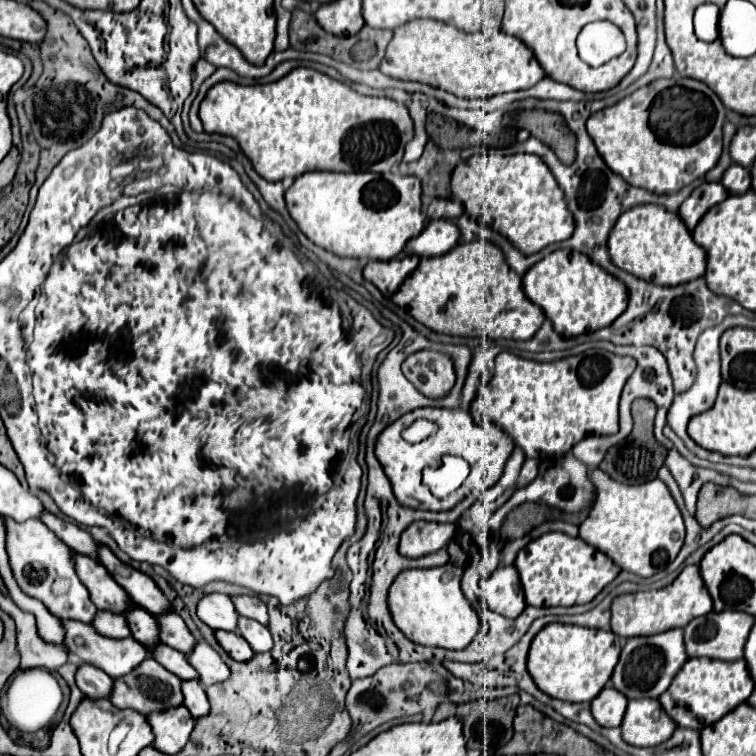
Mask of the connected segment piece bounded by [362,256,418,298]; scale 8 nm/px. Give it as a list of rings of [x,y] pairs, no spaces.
[[[416,256],[394,258],[388,262],[368,262],[362,270],[362,276],[368,282],[372,282],[386,298],[390,298],[400,288],[404,278],[414,272],[416,266],[418,266]]]

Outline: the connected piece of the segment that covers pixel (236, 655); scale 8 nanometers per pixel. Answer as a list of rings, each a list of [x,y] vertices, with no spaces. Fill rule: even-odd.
[[[214,630],[214,636],[218,640],[218,644],[234,658],[234,660],[250,660],[250,656],[254,654],[252,648],[246,644],[246,640],[242,640],[242,636],[234,634],[234,632],[226,632],[226,630]]]

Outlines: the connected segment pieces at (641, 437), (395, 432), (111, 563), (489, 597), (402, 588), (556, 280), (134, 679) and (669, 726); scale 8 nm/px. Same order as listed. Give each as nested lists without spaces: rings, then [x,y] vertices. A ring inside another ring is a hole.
[[[640,398],[632,404],[632,418],[634,418],[634,428],[632,432],[616,446],[612,446],[600,468],[610,476],[614,478],[616,482],[622,482],[622,484],[644,484],[644,482],[650,482],[658,476],[658,470],[666,458],[666,448],[662,448],[656,440],[654,440],[654,434],[652,434],[652,424],[654,424],[654,416],[656,416],[656,404],[652,400],[646,400],[646,398]]]
[[[416,408],[404,416],[400,416],[394,424],[390,424],[378,438],[376,442],[376,458],[380,460],[382,468],[384,468],[384,474],[388,476],[390,484],[392,484],[392,492],[396,496],[396,500],[406,506],[406,508],[418,508],[418,510],[434,510],[434,512],[440,512],[440,510],[450,510],[454,508],[468,492],[472,492],[474,488],[480,486],[482,482],[482,488],[488,488],[488,484],[480,478],[484,478],[482,470],[480,470],[480,460],[486,460],[488,456],[494,456],[494,464],[498,460],[498,474],[502,472],[504,468],[504,462],[506,458],[510,456],[514,448],[514,442],[504,436],[504,432],[500,432],[500,428],[496,424],[490,424],[486,428],[478,426],[474,422],[474,418],[470,416],[470,412],[464,412],[464,410],[442,410],[442,408]],[[418,418],[426,418],[430,422],[436,424],[436,432],[428,438],[424,438],[422,442],[418,444],[408,444],[406,440],[402,440],[402,428],[408,428],[414,420]],[[444,454],[454,454],[454,456],[460,456],[464,458],[468,464],[470,464],[470,476],[468,480],[462,482],[462,486],[452,492],[450,496],[438,500],[430,494],[430,490],[426,486],[422,486],[422,470],[426,466],[432,466],[436,468],[440,464],[440,458]]]
[[[98,544],[98,562],[110,572],[110,576],[124,588],[132,602],[146,608],[152,616],[158,612],[168,612],[172,606],[162,594],[162,590],[154,584],[150,576],[144,572],[120,562],[106,544]]]
[[[514,566],[496,568],[484,582],[482,604],[486,610],[516,618],[526,608],[522,600],[522,584],[518,584],[518,572]]]
[[[452,562],[438,568],[402,570],[388,590],[388,608],[398,630],[402,630],[414,644],[438,646],[446,650],[466,648],[480,630],[480,618],[464,598],[460,578],[462,568]]]
[[[568,248],[556,250],[536,262],[522,276],[522,288],[526,298],[540,306],[554,330],[564,336],[580,336],[612,324],[626,310],[626,288],[614,276],[602,272],[582,252],[570,252]]]
[[[146,658],[134,668],[132,672],[114,678],[112,690],[108,700],[118,706],[118,708],[134,708],[140,714],[150,714],[154,710],[166,710],[170,706],[180,706],[182,704],[182,692],[180,692],[180,678],[168,672],[164,666],[160,666],[154,658]]]
[[[630,700],[620,730],[624,742],[642,748],[666,742],[676,724],[666,716],[658,700]]]

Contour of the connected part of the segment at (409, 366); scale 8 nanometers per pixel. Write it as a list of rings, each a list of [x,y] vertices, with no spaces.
[[[422,350],[408,356],[402,364],[404,376],[418,392],[428,398],[444,398],[456,380],[452,360],[446,354]]]

